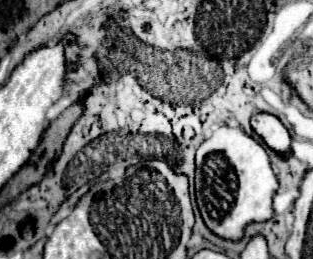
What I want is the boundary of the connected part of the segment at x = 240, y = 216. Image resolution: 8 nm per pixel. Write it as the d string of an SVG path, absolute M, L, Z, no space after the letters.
M219 127L197 149L197 173L195 173L195 201L207 229L227 241L239 241L249 223L265 223L273 219L273 195L277 191L277 177L271 171L269 157L253 137L245 135L241 127Z

